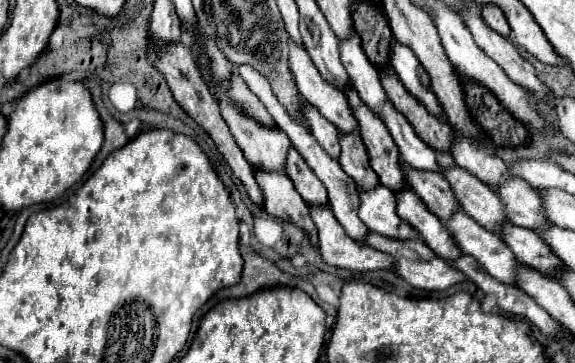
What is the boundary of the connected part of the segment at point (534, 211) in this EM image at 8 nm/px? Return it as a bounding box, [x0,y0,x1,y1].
[490,177,548,229]

